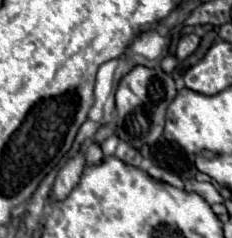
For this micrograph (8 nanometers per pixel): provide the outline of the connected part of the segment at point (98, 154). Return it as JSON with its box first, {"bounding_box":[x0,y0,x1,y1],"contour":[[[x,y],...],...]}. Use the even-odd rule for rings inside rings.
{"bounding_box":[85,138,103,166],"contour":[[[89,138],[87,144],[85,144],[85,150],[87,150],[87,166],[101,164],[101,160],[103,160],[103,150],[101,150],[101,146],[93,144],[91,138]]]}

